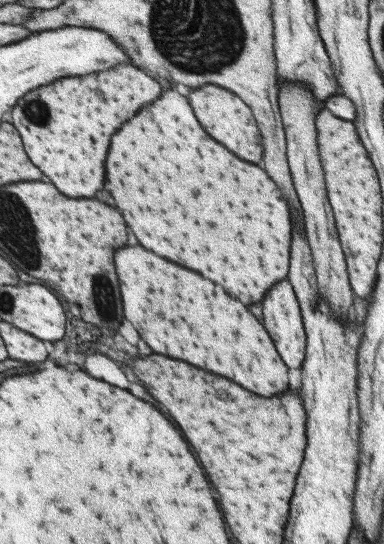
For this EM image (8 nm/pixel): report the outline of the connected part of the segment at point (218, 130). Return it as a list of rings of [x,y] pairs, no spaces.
[[[208,84],[205,88],[195,88],[189,94],[189,100],[193,100],[193,112],[197,112],[197,120],[209,128],[209,136],[213,140],[221,140],[225,148],[233,148],[241,160],[249,160],[253,164],[259,162],[261,158],[260,128],[257,125],[256,118],[252,116],[252,110],[236,95],[229,92],[228,89]]]

